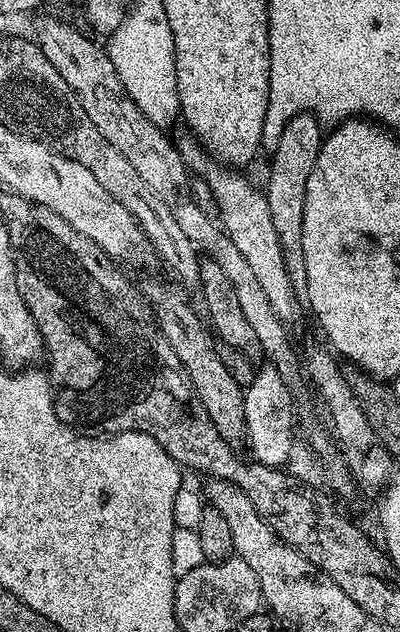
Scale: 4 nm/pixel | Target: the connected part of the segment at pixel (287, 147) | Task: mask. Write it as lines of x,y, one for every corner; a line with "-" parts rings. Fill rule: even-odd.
313,114
292,116
280,140
272,147
274,159
270,162
270,179
264,185
268,212
272,212
272,225
276,227
276,240
280,240
280,248
284,252
284,268
288,268
292,288
299,296
305,295
308,276
308,268
304,268
304,196
323,137
323,125

